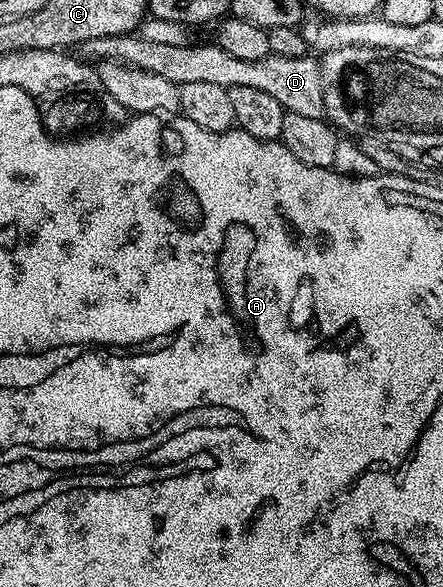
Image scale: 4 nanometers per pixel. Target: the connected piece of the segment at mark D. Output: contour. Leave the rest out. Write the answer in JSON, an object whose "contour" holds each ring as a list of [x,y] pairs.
{"contour":[[[136,33],[99,36],[95,40],[87,40],[81,43],[79,54],[85,60],[97,58],[101,62],[118,62],[124,66],[155,72],[155,76],[163,76],[163,80],[171,80],[177,87],[200,80],[226,88],[260,88],[262,92],[267,92],[267,96],[279,100],[281,107],[290,114],[319,118],[325,113],[321,63],[313,56],[292,58],[269,53],[259,60],[239,60],[216,44],[155,44],[154,41],[139,38]]]}

